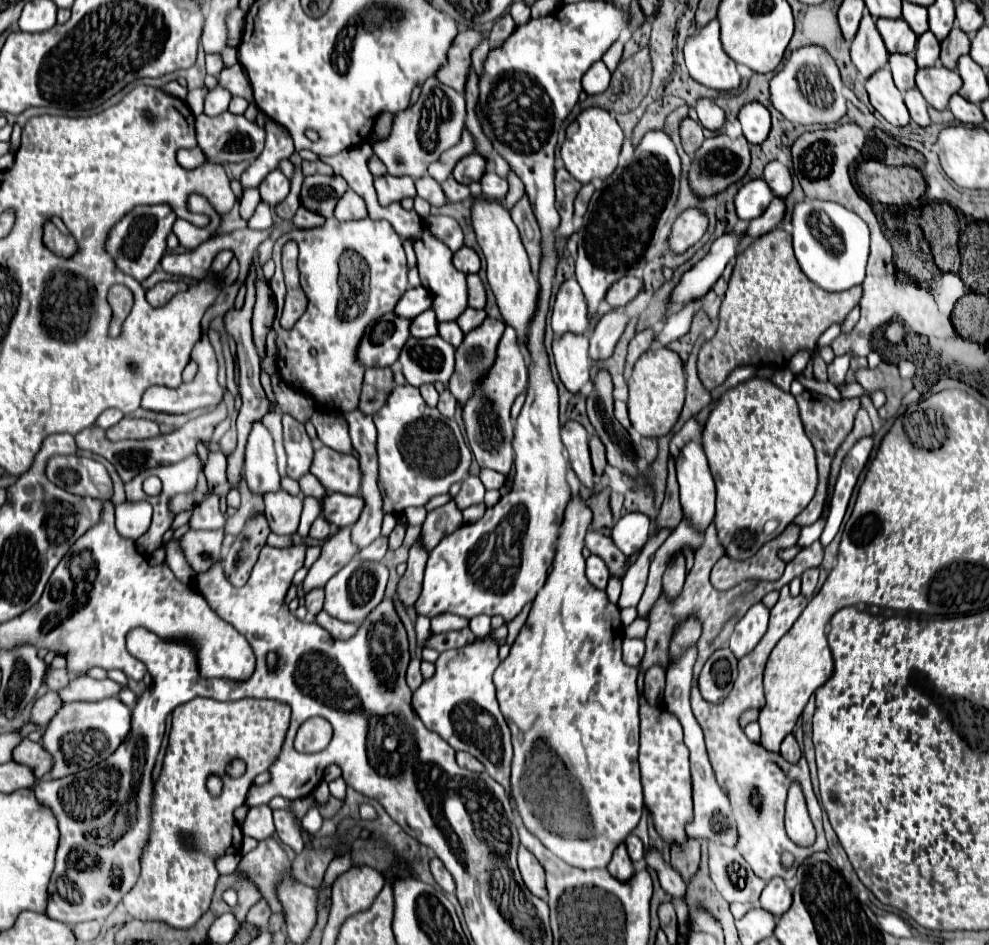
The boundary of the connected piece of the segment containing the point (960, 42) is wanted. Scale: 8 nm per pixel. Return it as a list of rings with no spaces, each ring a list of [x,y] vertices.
[[[958,26],[952,28],[950,36],[942,42],[942,54],[940,54],[940,62],[950,68],[950,70],[956,70],[958,66],[958,58],[962,54],[968,54],[970,52],[970,38],[968,34],[964,34]]]

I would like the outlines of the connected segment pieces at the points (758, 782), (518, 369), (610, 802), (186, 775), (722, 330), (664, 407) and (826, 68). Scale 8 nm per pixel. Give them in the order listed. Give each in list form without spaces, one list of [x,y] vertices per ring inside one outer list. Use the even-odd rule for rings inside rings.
[[[784,586],[780,590],[780,600],[770,610],[768,632],[764,634],[764,638],[758,642],[758,646],[750,654],[746,654],[738,661],[738,680],[734,682],[734,688],[732,688],[730,696],[726,698],[726,706],[708,704],[700,696],[698,686],[696,684],[692,686],[692,712],[704,730],[706,748],[708,748],[708,756],[710,756],[710,762],[712,762],[712,768],[716,774],[716,782],[722,786],[722,790],[730,798],[734,818],[738,822],[736,850],[744,856],[744,860],[750,864],[754,874],[766,882],[776,878],[776,876],[780,876],[784,880],[792,880],[798,866],[810,854],[828,850],[828,846],[822,848],[824,846],[822,842],[826,842],[826,836],[822,832],[818,834],[818,850],[816,850],[816,844],[814,844],[814,848],[796,846],[786,836],[786,830],[784,830],[784,804],[786,804],[786,792],[790,788],[790,782],[798,780],[802,784],[802,790],[806,792],[806,798],[814,798],[806,760],[800,758],[800,762],[796,762],[796,764],[786,762],[780,754],[768,752],[762,744],[750,742],[738,724],[738,718],[744,710],[748,710],[748,708],[761,709],[765,705],[765,695],[762,692],[762,672],[764,672],[764,664],[768,660],[768,654],[778,644],[778,640],[794,626],[794,622],[798,620],[798,616],[806,608],[806,604],[808,604],[808,600],[802,598],[802,594],[792,598],[788,592],[788,586]],[[784,850],[792,852],[796,858],[796,864],[790,870],[786,870],[780,862],[780,856]]]
[[[506,326],[506,332],[498,344],[498,358],[480,386],[482,388],[474,392],[474,398],[470,398],[466,408],[462,408],[464,410],[462,418],[468,432],[468,444],[480,468],[490,468],[500,474],[508,474],[514,460],[514,450],[512,450],[514,426],[510,420],[510,408],[516,396],[522,394],[528,386],[526,364],[514,328]]]
[[[570,500],[568,508],[566,508],[566,514],[564,514],[564,522],[560,526],[560,534],[558,534],[558,544],[556,544],[556,558],[554,558],[554,564],[552,564],[552,572],[548,574],[548,580],[544,584],[544,588],[538,592],[538,596],[534,598],[534,604],[532,604],[532,610],[528,614],[528,620],[526,624],[522,626],[516,642],[512,644],[510,648],[510,654],[506,660],[500,662],[500,666],[496,668],[494,672],[494,684],[496,684],[496,694],[498,694],[498,702],[500,702],[500,710],[506,718],[506,724],[512,732],[512,746],[514,746],[514,762],[512,762],[512,776],[510,776],[510,788],[512,788],[512,796],[524,796],[522,790],[520,790],[520,780],[522,780],[522,772],[524,772],[524,758],[526,754],[532,750],[534,742],[536,740],[546,740],[560,756],[562,760],[566,762],[570,774],[580,782],[582,786],[582,792],[588,800],[588,814],[590,814],[590,822],[592,822],[592,830],[590,830],[590,836],[586,838],[574,838],[574,836],[562,836],[562,834],[556,834],[552,830],[548,830],[546,826],[542,826],[534,816],[532,816],[532,808],[530,812],[526,812],[524,808],[524,814],[522,814],[522,820],[524,820],[524,826],[550,850],[554,852],[560,860],[564,860],[566,864],[570,866],[576,866],[576,868],[604,868],[608,866],[610,858],[612,858],[612,852],[614,848],[624,842],[624,838],[636,828],[640,816],[642,816],[642,806],[644,806],[644,798],[642,798],[642,782],[640,782],[640,770],[638,770],[638,724],[640,724],[640,718],[638,718],[638,708],[640,708],[640,694],[638,694],[638,668],[630,668],[622,662],[622,638],[624,638],[624,628],[622,628],[622,618],[620,618],[620,608],[618,604],[612,604],[606,596],[604,590],[598,590],[594,586],[590,586],[584,570],[586,570],[586,562],[584,562],[584,556],[582,556],[582,548],[584,548],[584,536],[590,528],[590,522],[592,522],[592,512],[580,504],[578,500]]]
[[[194,698],[174,708],[164,768],[154,786],[150,842],[142,854],[140,878],[124,896],[124,906],[136,920],[160,920],[174,928],[190,928],[210,908],[220,878],[214,856],[240,848],[242,830],[232,814],[246,802],[254,778],[266,772],[280,756],[288,726],[290,706],[276,700],[242,698],[218,702]],[[232,758],[246,762],[246,772],[238,780],[228,778],[224,772]],[[210,776],[222,778],[222,794],[212,796],[208,792],[206,782]],[[188,832],[196,840],[196,850],[180,844],[180,834]]]
[[[770,230],[754,240],[736,260],[720,306],[720,326],[698,354],[698,376],[702,384],[714,390],[740,364],[764,366],[770,360],[776,366],[784,366],[796,352],[814,350],[818,338],[832,324],[842,324],[850,310],[858,306],[860,298],[862,286],[842,292],[842,302],[820,286],[814,286],[794,258],[792,236],[784,230]]]
[[[670,348],[648,350],[636,362],[632,376],[628,380],[628,390],[630,390],[628,414],[634,430],[638,430],[642,436],[648,438],[666,436],[674,428],[686,396],[686,376],[680,356]]]
[[[802,46],[794,50],[782,70],[772,78],[770,94],[774,108],[792,124],[832,124],[846,114],[840,70],[822,46]]]

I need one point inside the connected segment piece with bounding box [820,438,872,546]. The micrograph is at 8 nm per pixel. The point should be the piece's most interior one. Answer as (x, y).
(855, 459)

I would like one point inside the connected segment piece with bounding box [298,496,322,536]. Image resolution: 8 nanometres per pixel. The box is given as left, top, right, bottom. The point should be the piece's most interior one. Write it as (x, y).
(312, 508)

